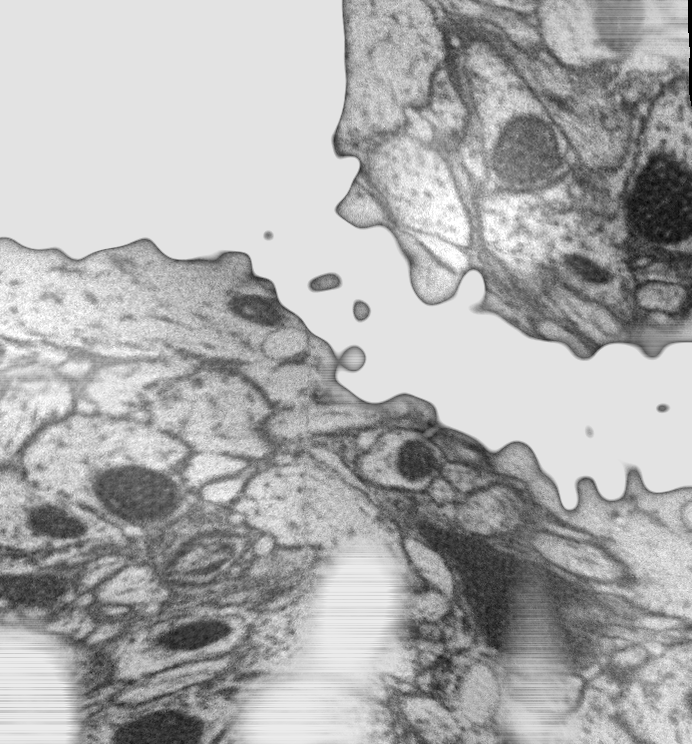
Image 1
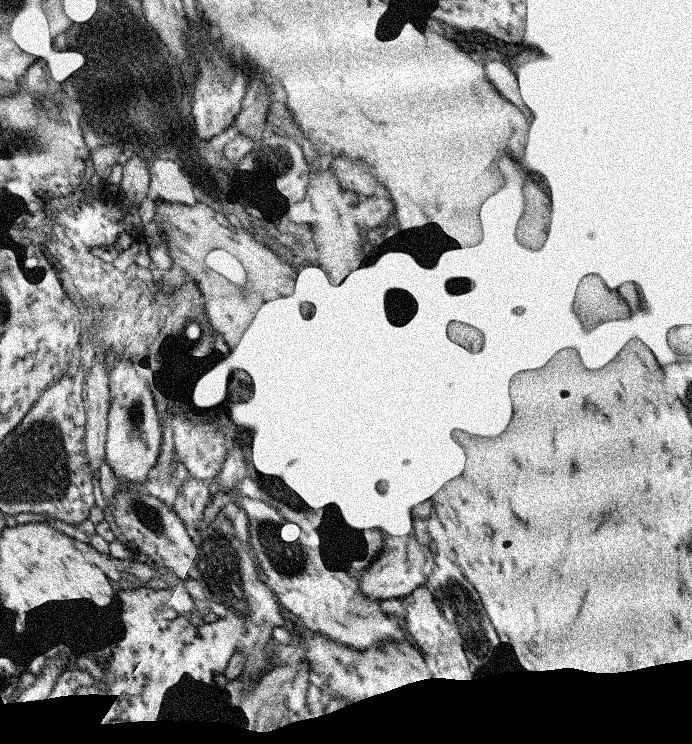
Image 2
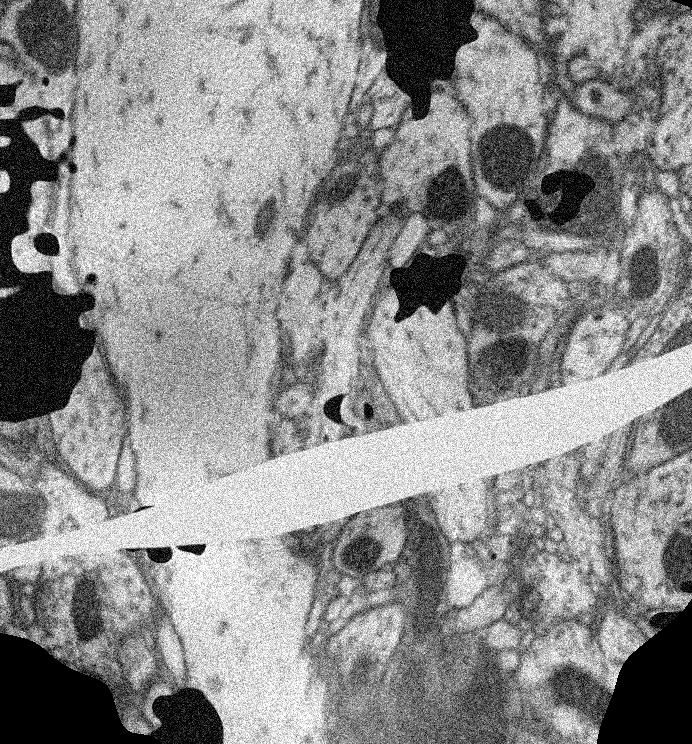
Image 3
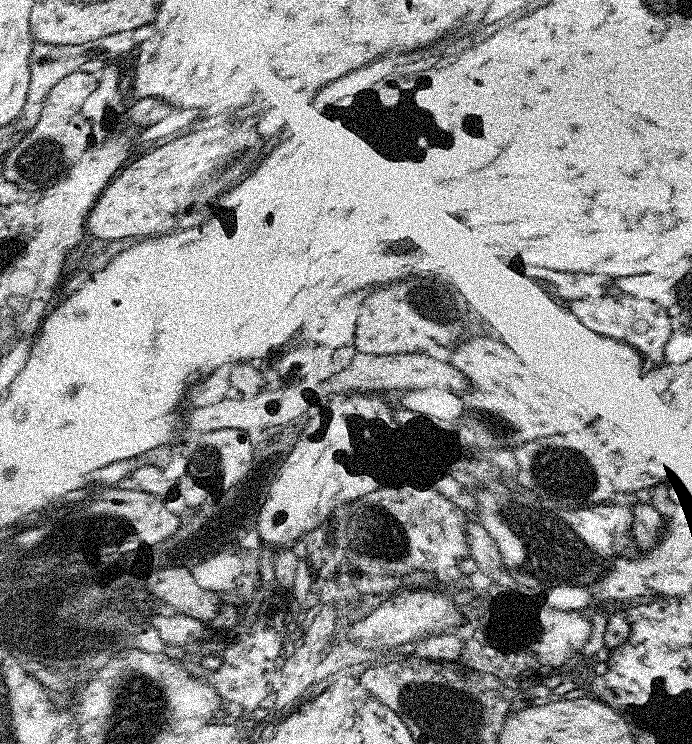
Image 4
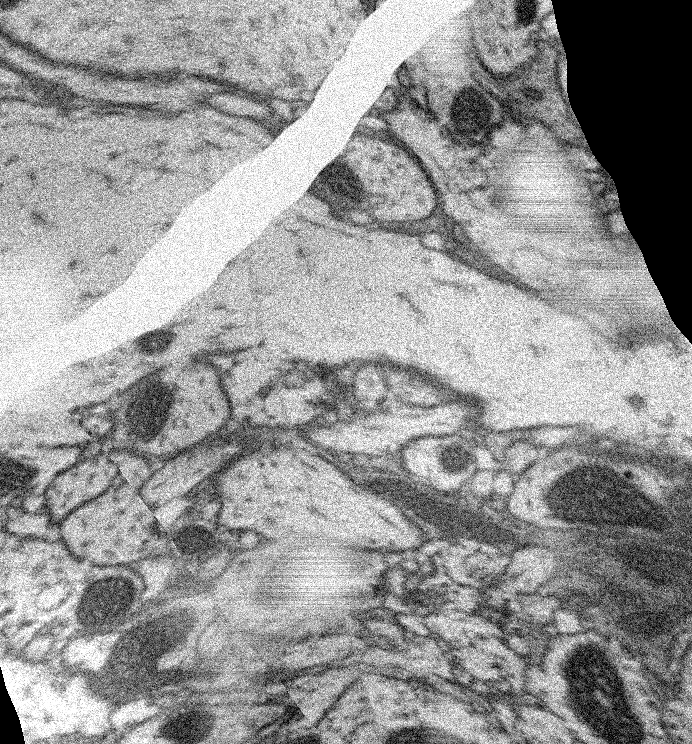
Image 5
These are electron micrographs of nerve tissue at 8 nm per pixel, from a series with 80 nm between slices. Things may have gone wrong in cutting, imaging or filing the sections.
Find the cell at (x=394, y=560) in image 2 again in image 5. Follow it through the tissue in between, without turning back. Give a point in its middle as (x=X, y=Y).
(x=84, y=481)

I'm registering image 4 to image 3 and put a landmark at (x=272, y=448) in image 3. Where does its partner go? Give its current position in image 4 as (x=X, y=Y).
(x=208, y=382)

